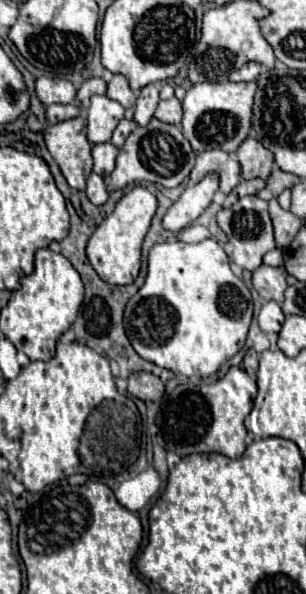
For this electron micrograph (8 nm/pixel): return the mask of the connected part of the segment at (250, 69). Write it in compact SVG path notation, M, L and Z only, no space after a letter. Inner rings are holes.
M249 62L249 64L245 64L241 70L237 70L235 74L231 74L231 80L233 82L249 82L249 80L255 80L255 76L259 74L259 70L261 70L261 64L257 64L257 62Z

